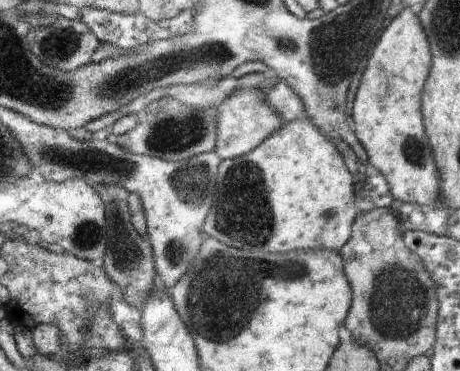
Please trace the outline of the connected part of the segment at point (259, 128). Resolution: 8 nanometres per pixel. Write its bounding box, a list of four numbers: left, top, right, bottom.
[217,74,286,159]

